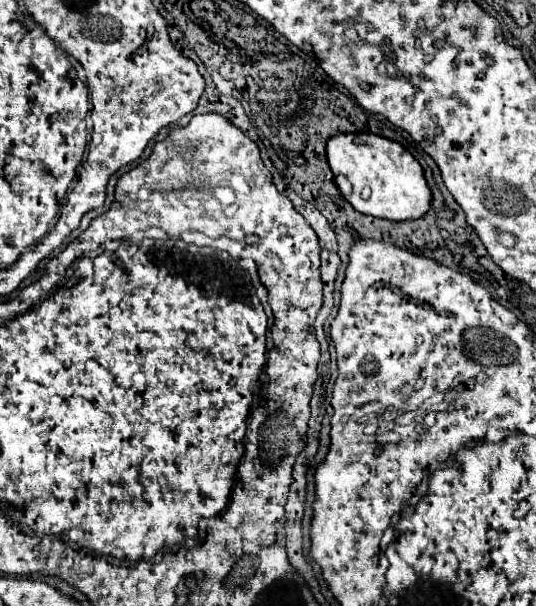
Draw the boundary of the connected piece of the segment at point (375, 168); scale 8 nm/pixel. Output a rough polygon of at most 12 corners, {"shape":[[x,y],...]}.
{"shape":[[372,133],[328,141],[356,211],[420,219],[432,191],[400,143]]}

